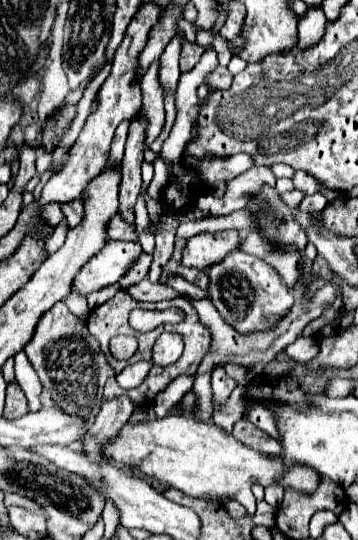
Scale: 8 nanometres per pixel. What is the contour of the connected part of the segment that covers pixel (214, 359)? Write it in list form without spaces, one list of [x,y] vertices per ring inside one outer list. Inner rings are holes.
[[[329,281],[325,285],[321,285],[317,289],[317,293],[313,295],[311,301],[305,301],[305,299],[297,299],[293,303],[293,307],[287,311],[287,315],[283,315],[277,325],[271,329],[271,331],[265,331],[265,333],[239,333],[235,331],[235,327],[231,327],[213,307],[213,303],[209,299],[203,299],[203,301],[193,301],[199,317],[203,319],[203,323],[207,323],[207,327],[211,329],[213,333],[213,345],[211,345],[211,353],[207,353],[203,357],[203,363],[199,365],[197,373],[195,373],[195,381],[193,381],[193,393],[197,395],[195,399],[195,407],[193,407],[193,417],[199,419],[199,421],[205,421],[209,423],[213,419],[213,405],[211,405],[211,385],[209,385],[209,375],[211,375],[211,369],[217,367],[217,365],[225,365],[227,361],[235,361],[239,365],[245,365],[245,367],[253,367],[255,363],[263,361],[263,363],[269,363],[279,351],[283,351],[287,347],[287,343],[293,343],[301,331],[305,329],[305,325],[313,319],[317,319],[327,307],[333,305],[333,301],[339,297],[339,291],[341,287],[335,283],[335,281]]]

